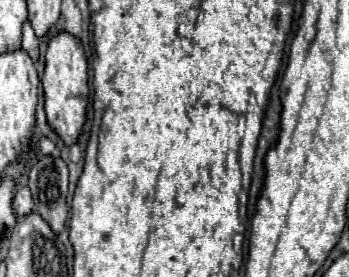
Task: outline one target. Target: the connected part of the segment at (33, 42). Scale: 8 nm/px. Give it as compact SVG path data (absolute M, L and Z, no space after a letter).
M29 22L23 26L23 50L29 54L29 58L33 62L39 60L39 38L33 32L33 28L31 28Z

